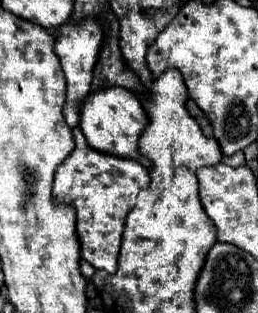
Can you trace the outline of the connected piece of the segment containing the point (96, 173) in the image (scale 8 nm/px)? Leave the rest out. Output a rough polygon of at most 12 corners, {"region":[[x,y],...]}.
{"region":[[89,147],[57,169],[81,257],[115,273],[127,213],[149,185],[137,159]]}

